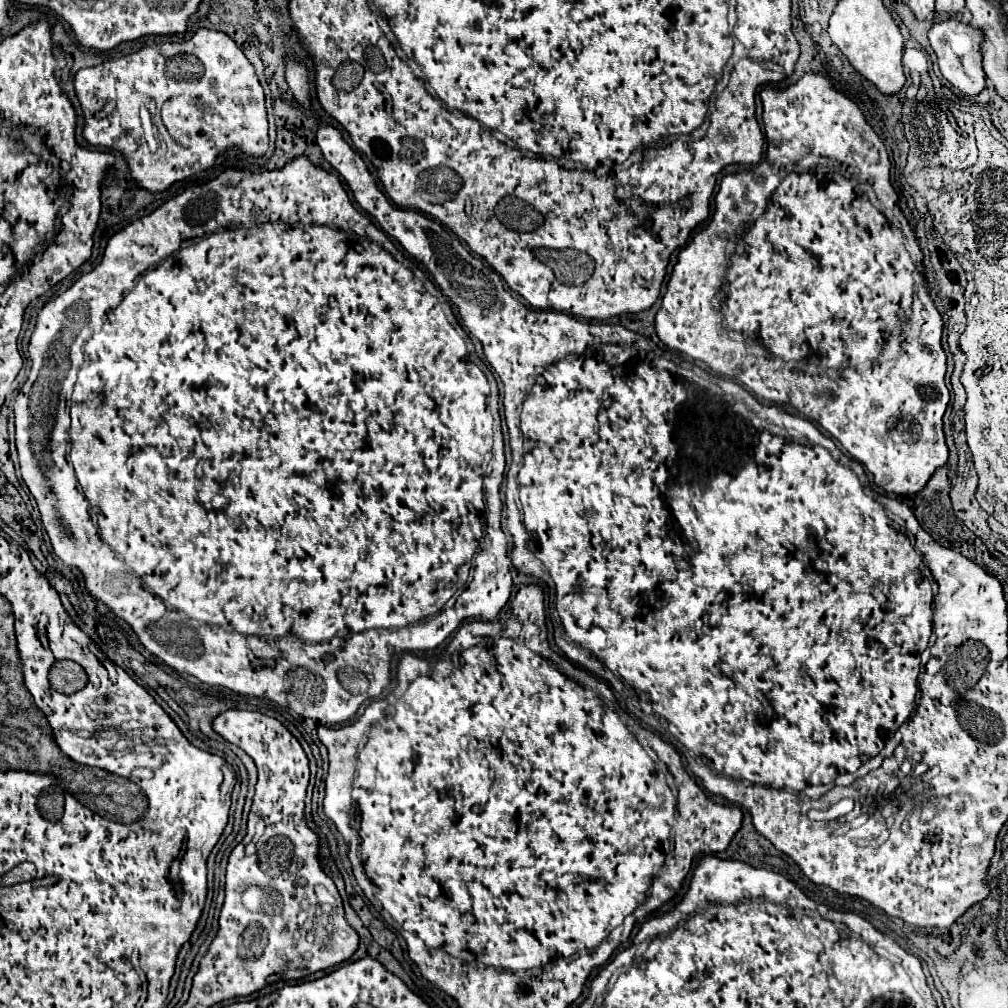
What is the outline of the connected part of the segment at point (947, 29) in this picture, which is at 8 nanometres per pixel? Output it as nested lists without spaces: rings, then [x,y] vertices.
[[[956,18],[934,22],[932,30],[928,32],[930,46],[938,56],[938,68],[942,76],[952,82],[962,94],[978,94],[986,86],[986,74],[982,70],[982,54],[980,54],[980,42],[982,34],[972,28],[970,24],[964,24]]]

